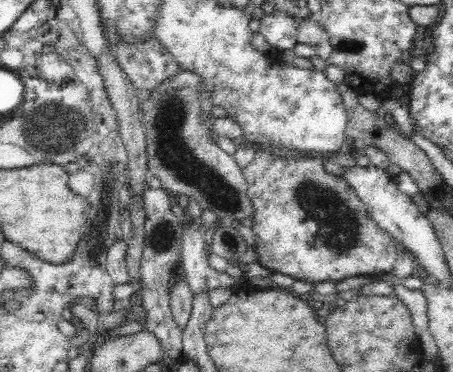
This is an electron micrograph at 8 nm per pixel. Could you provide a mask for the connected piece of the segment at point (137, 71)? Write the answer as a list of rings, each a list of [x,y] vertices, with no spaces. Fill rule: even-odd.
[[[153,37],[136,45],[125,45],[119,41],[116,59],[121,71],[134,84],[135,90],[149,91],[159,86],[161,80],[167,80],[167,76],[180,71],[175,57]]]

